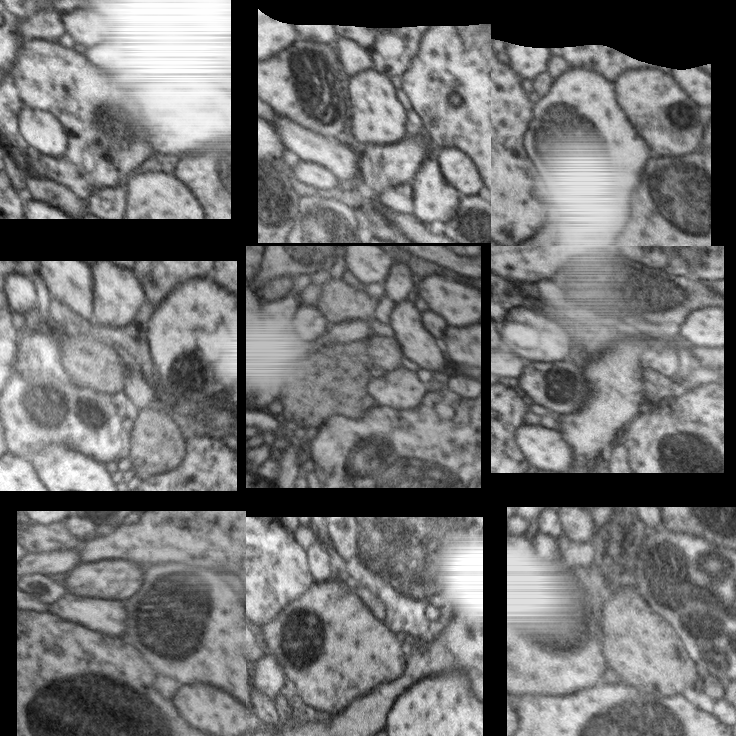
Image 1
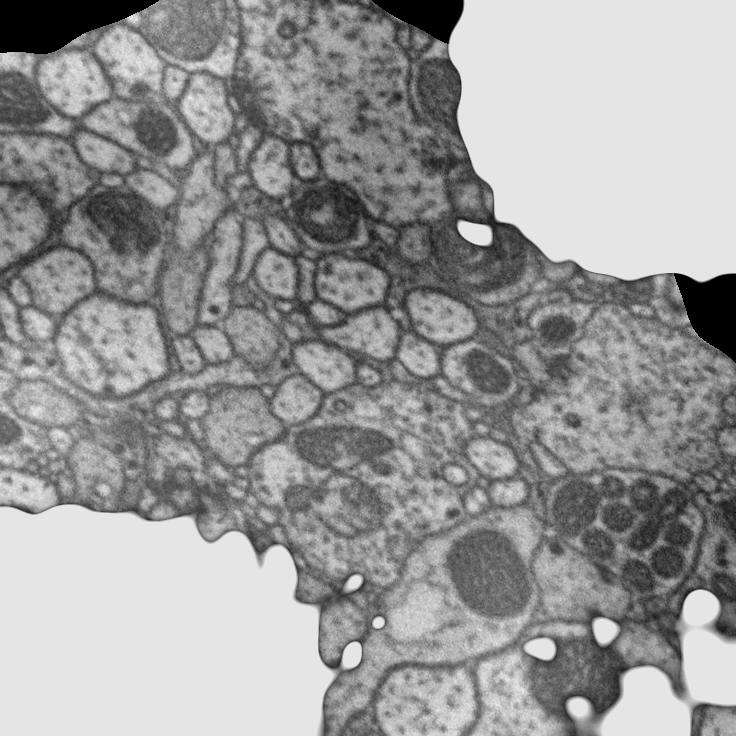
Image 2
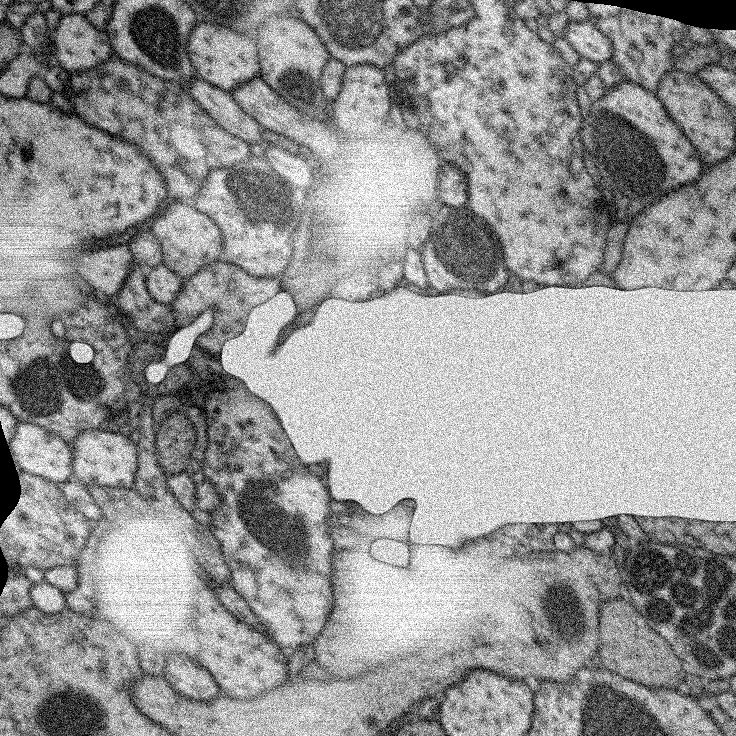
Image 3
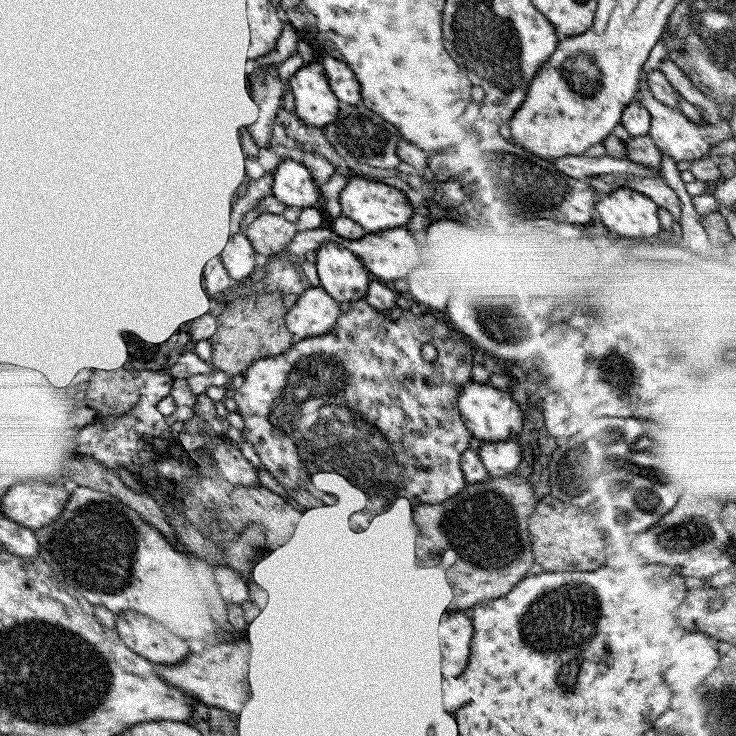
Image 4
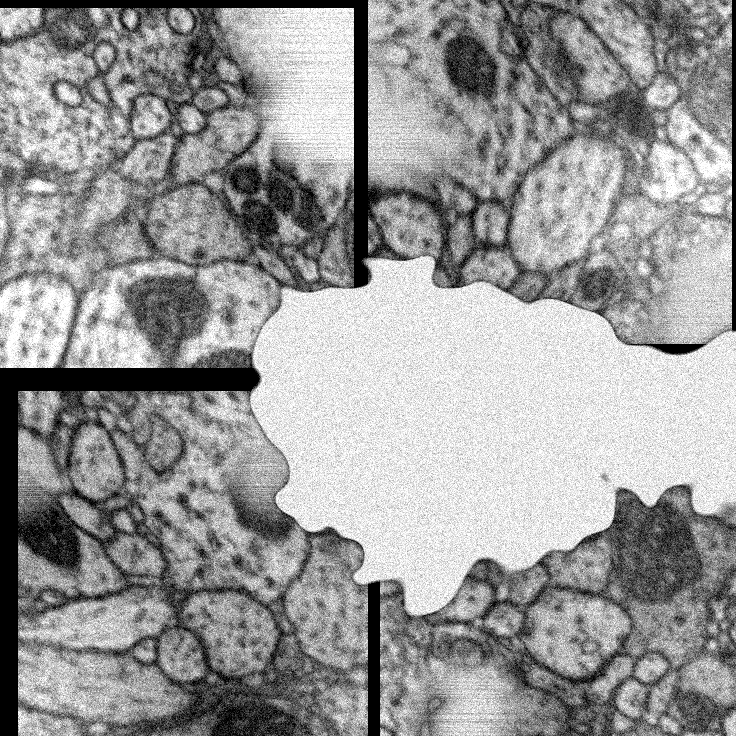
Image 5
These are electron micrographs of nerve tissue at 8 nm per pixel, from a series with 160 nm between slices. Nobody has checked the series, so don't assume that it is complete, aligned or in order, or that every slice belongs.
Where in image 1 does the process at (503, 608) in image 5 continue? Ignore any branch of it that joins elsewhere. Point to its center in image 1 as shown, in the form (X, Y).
(117, 295)

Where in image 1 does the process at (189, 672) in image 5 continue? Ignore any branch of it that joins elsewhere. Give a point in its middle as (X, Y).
(213, 711)

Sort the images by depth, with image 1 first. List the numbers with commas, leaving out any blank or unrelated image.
1, 4, 2, 3, 5

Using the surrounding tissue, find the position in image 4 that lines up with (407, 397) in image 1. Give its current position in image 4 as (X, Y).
(326, 327)

